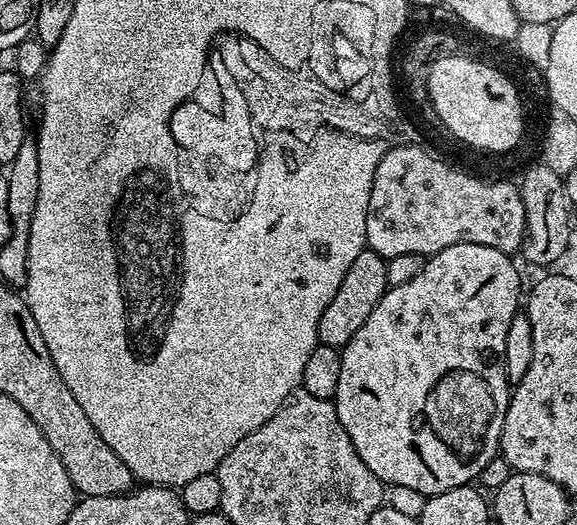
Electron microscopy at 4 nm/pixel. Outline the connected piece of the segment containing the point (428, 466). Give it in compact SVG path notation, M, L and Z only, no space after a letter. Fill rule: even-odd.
M456 244L455 246L447 246L447 250L439 250L434 256L426 259L423 270L419 270L419 274L415 274L415 278L411 278L411 282L403 282L403 286L395 286L386 290L383 298L375 306L375 310L371 310L371 318L367 318L367 322L363 322L363 326L359 326L359 330L355 330L355 338L351 338L351 342L347 342L345 347L340 349L339 390L335 397L339 422L343 422L343 430L347 430L347 438L351 438L351 446L355 446L355 454L359 454L359 458L363 458L367 470L371 470L371 474L375 474L375 478L379 478L382 484L386 486L394 484L397 488L418 492L421 498L428 498L435 494L443 494L443 490L451 490L464 484L472 485L480 477L481 468L486 459L474 460L473 466L469 466L459 458L449 456L449 452L445 452L445 444L437 444L437 440L433 440L433 436L429 436L429 432L421 432L421 404L425 404L425 392L429 392L429 384L433 384L433 380L437 380L437 376L441 376L441 372L445 372L445 368L473 368L473 371L481 372L482 376L485 376L485 379L489 381L489 385L492 385L498 405L500 407L509 405L511 385L505 376L503 346L507 342L507 326L511 326L511 318L515 318L523 300L521 276L517 273L516 266L509 260L512 259L506 253L491 250L491 246L479 246L478 244Z

